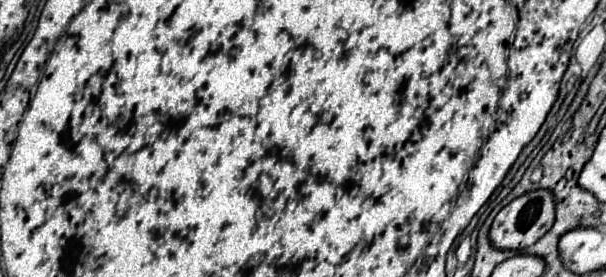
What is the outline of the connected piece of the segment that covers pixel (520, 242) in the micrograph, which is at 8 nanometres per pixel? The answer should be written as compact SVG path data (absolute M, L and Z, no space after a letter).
M531 190L509 202L493 220L489 240L497 250L523 250L535 244L555 222L555 200L549 190Z

